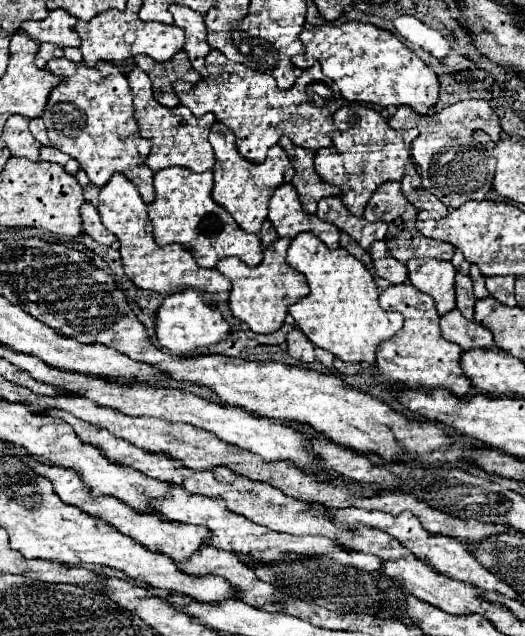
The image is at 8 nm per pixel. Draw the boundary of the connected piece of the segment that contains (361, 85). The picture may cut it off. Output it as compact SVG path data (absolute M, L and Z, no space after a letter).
M346 22L340 26L306 26L304 32L300 34L300 40L306 48L304 56L294 56L292 62L296 68L310 68L314 62L320 62L322 72L332 78L340 92L342 98L348 102L364 102L364 104L376 104L376 106L412 106L418 114L428 114L430 108L438 102L438 90L440 82L438 76L410 50L406 48L392 32L376 28L372 24L362 24L362 22Z

